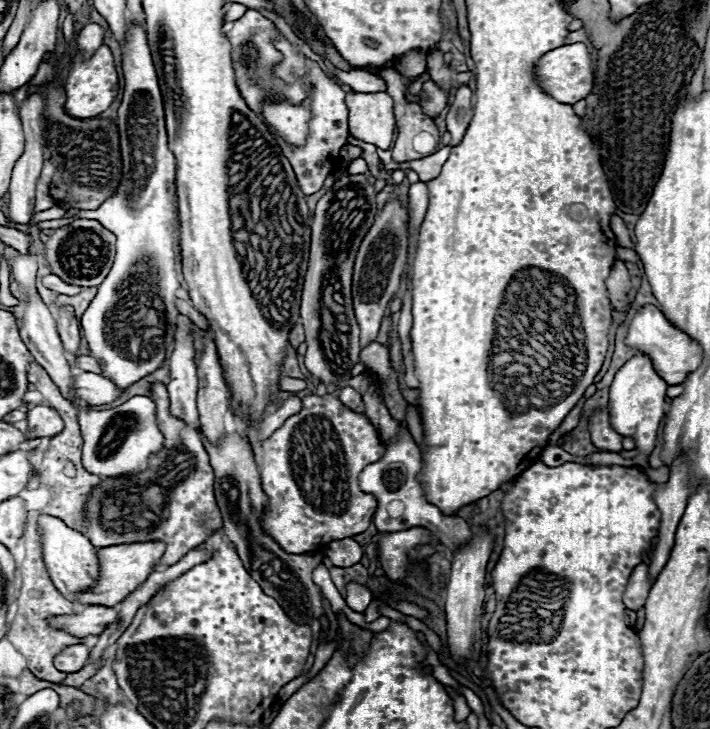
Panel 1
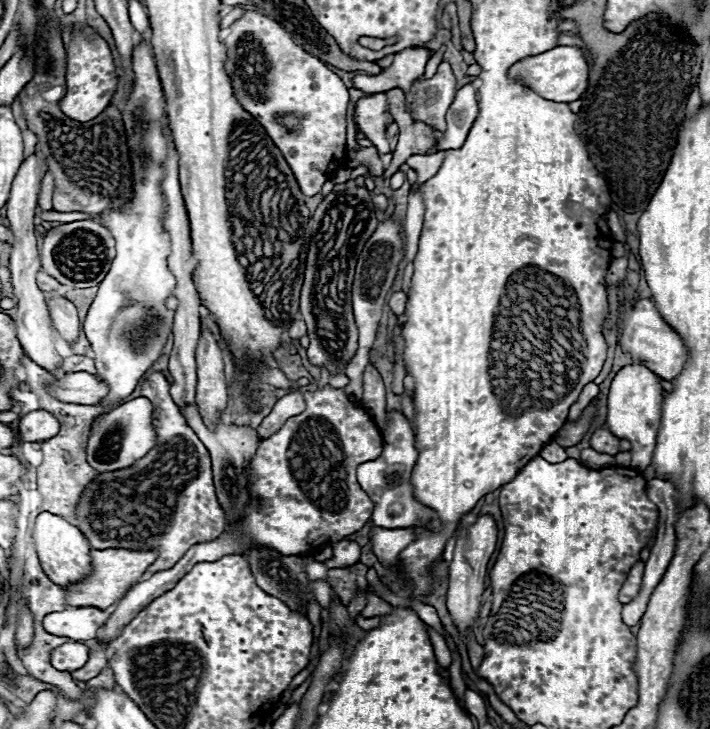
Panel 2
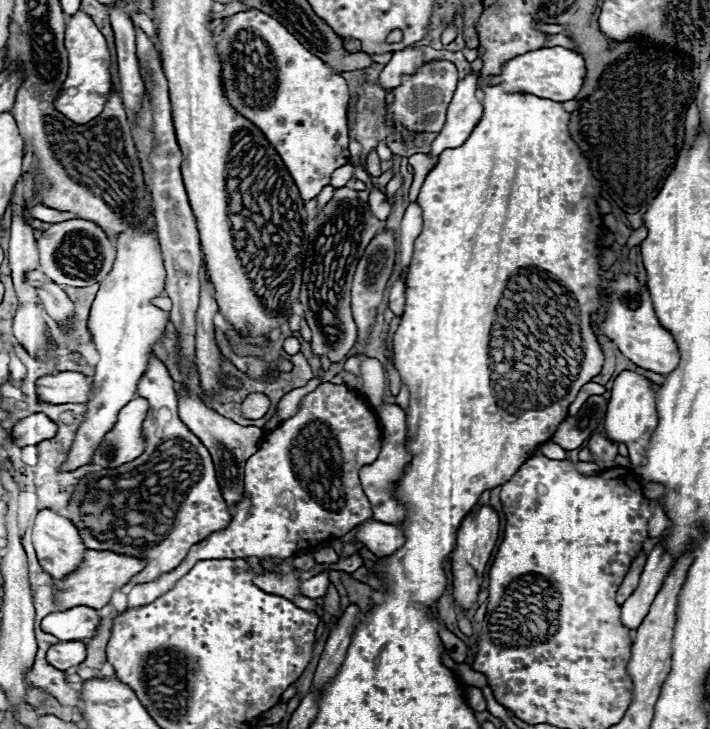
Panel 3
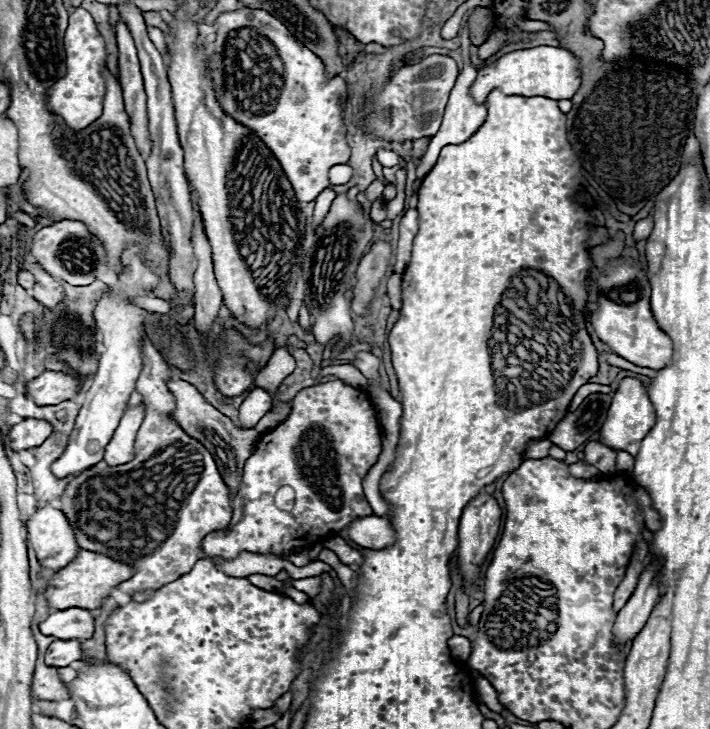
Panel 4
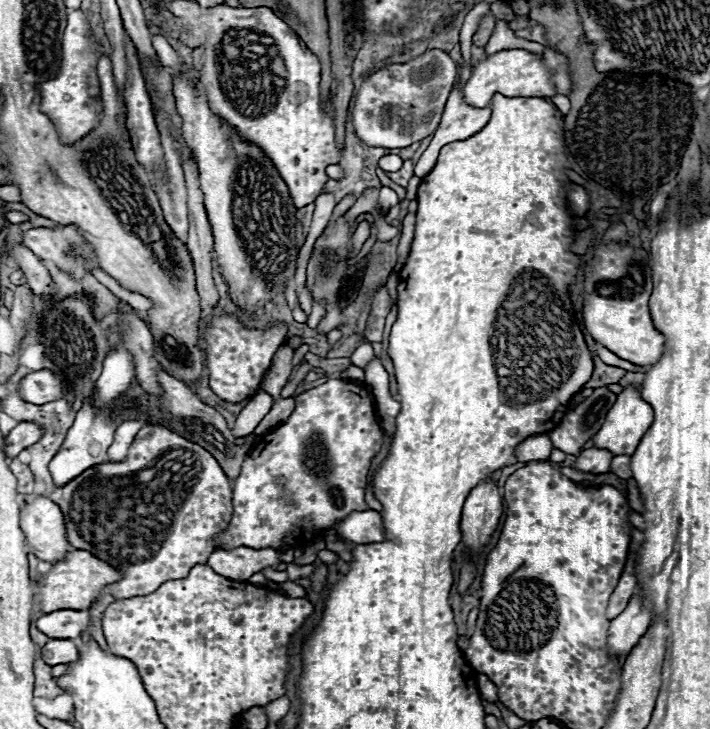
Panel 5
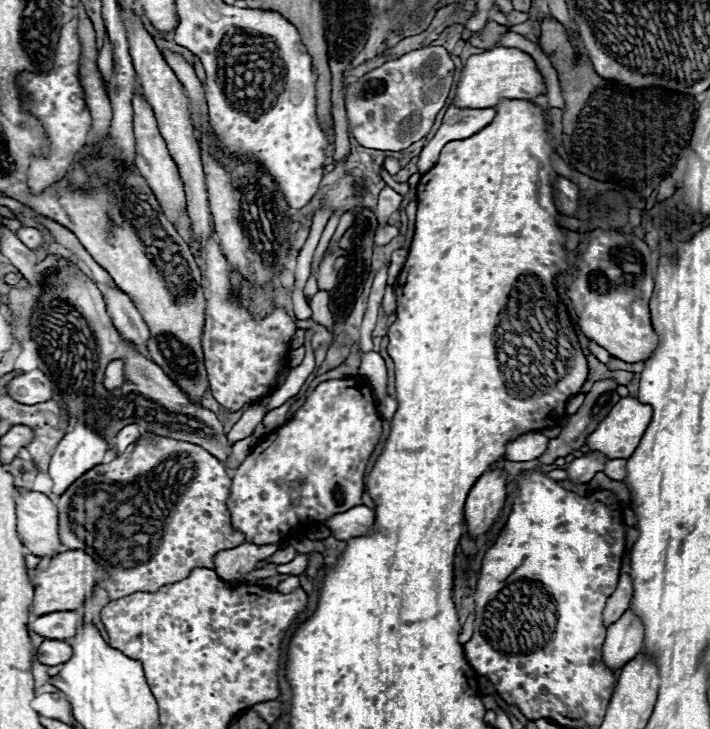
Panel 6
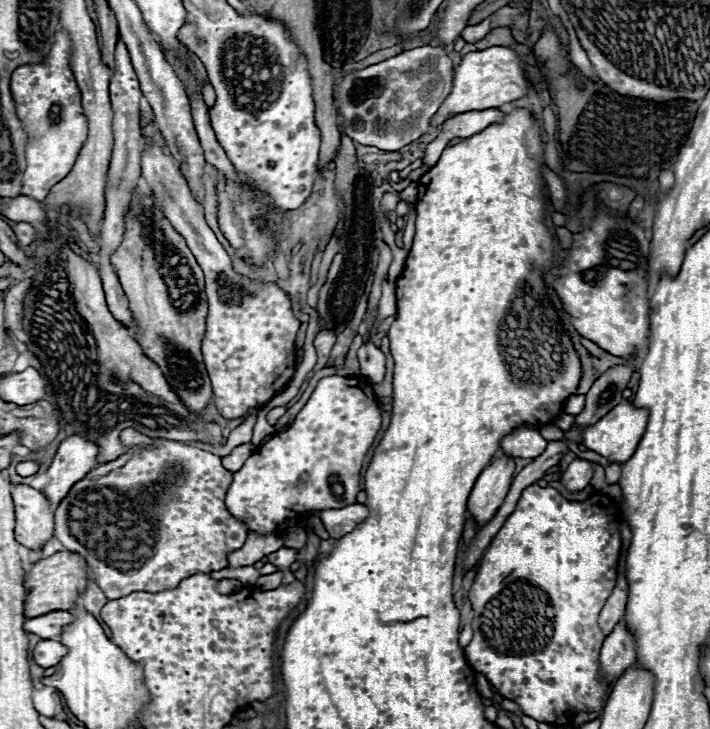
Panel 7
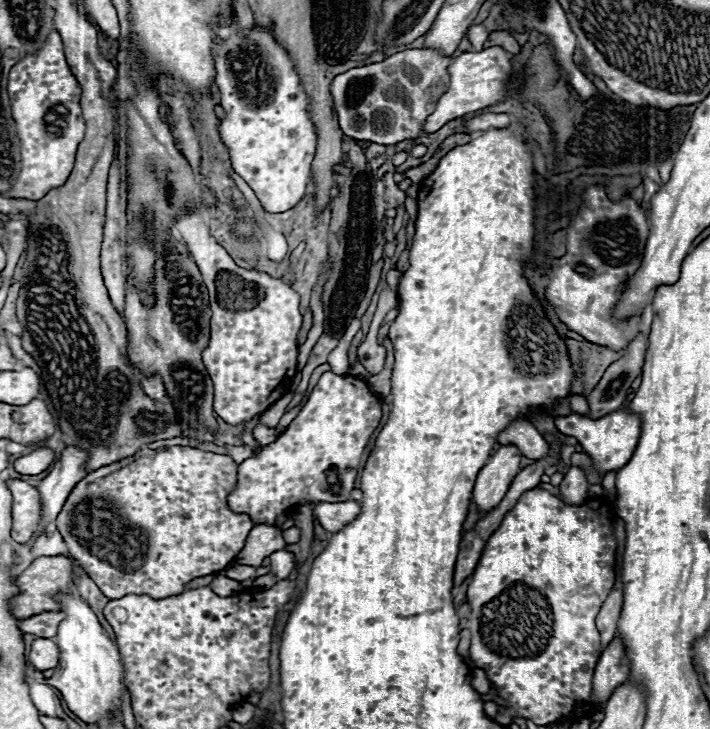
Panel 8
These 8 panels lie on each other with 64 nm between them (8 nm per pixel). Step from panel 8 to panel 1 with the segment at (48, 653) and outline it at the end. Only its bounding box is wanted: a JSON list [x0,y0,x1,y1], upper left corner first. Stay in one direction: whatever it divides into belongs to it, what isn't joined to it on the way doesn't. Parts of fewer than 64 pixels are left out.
[54,644,90,674]

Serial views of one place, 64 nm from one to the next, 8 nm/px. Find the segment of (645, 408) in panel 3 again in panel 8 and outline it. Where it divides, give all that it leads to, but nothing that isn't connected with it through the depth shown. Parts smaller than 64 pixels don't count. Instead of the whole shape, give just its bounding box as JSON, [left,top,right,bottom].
[556,408,640,476]

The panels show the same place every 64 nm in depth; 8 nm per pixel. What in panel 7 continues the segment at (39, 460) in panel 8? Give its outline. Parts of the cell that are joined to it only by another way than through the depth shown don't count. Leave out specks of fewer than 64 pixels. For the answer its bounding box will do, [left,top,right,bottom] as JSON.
[16,460,40,476]

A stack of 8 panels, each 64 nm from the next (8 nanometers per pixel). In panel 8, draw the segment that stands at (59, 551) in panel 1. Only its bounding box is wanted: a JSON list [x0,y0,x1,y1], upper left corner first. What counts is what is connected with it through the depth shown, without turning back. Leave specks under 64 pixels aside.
[6,478,40,542]

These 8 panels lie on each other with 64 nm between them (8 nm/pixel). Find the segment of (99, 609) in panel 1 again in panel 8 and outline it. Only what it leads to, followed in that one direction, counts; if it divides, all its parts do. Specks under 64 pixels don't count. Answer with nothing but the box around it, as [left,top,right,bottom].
[20,612,64,638]

